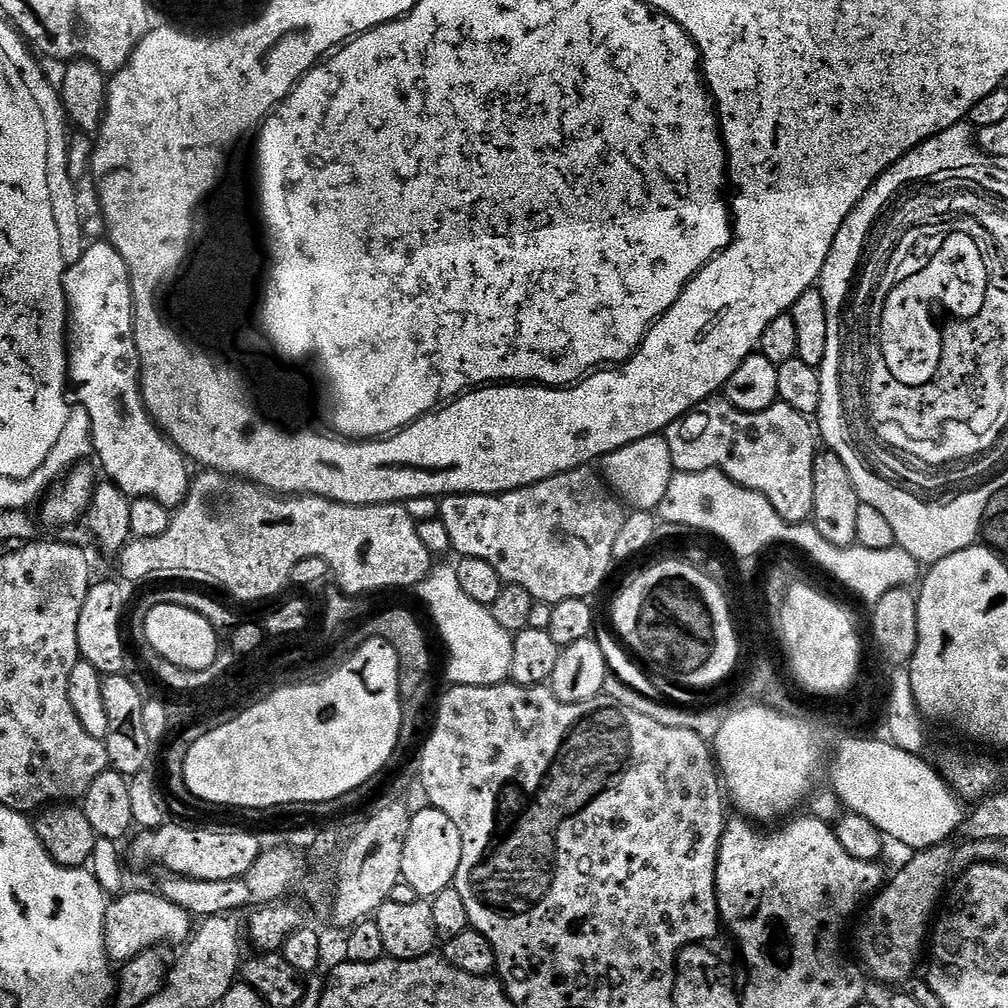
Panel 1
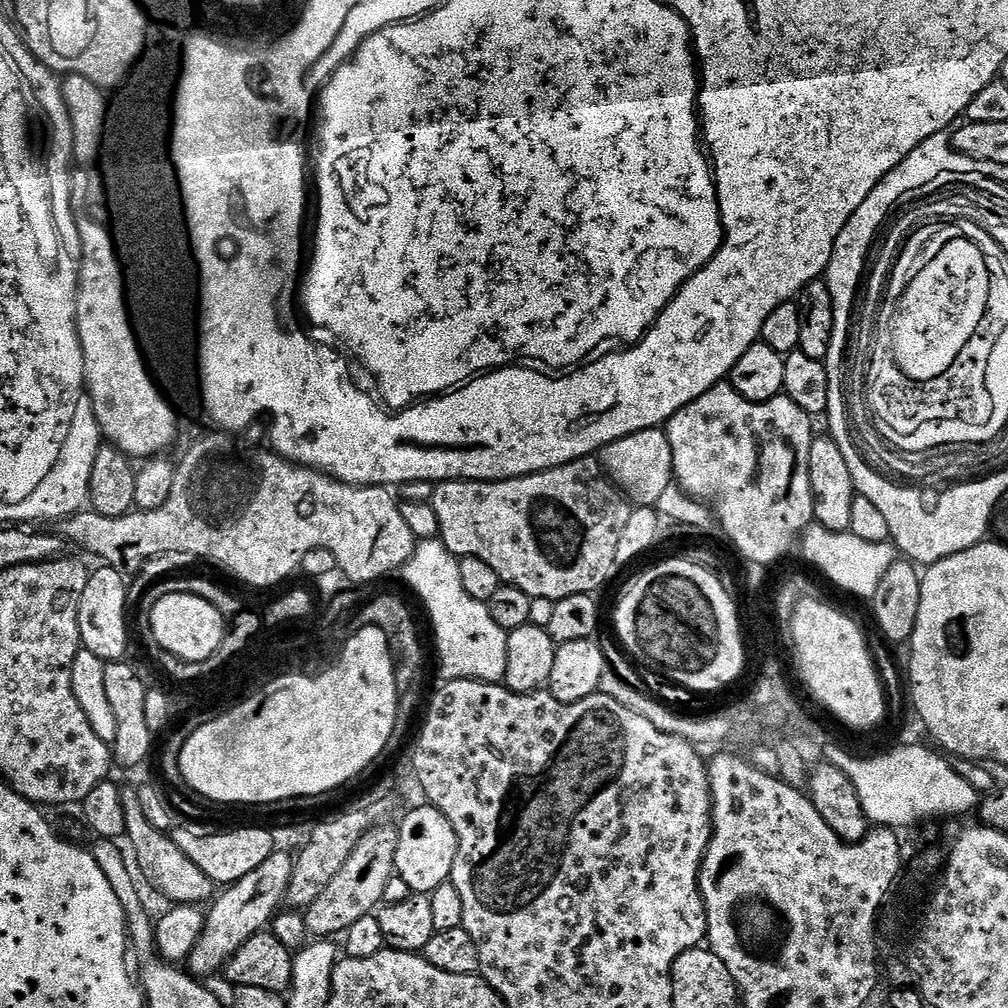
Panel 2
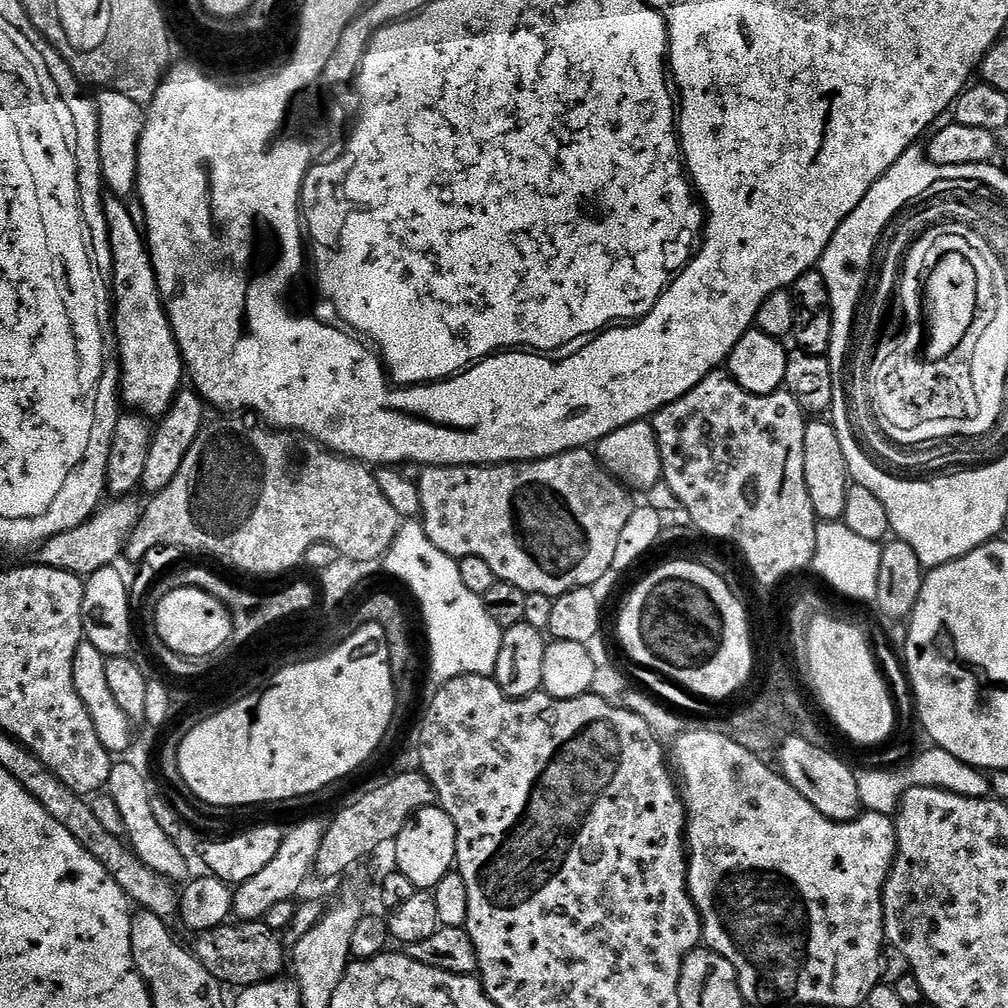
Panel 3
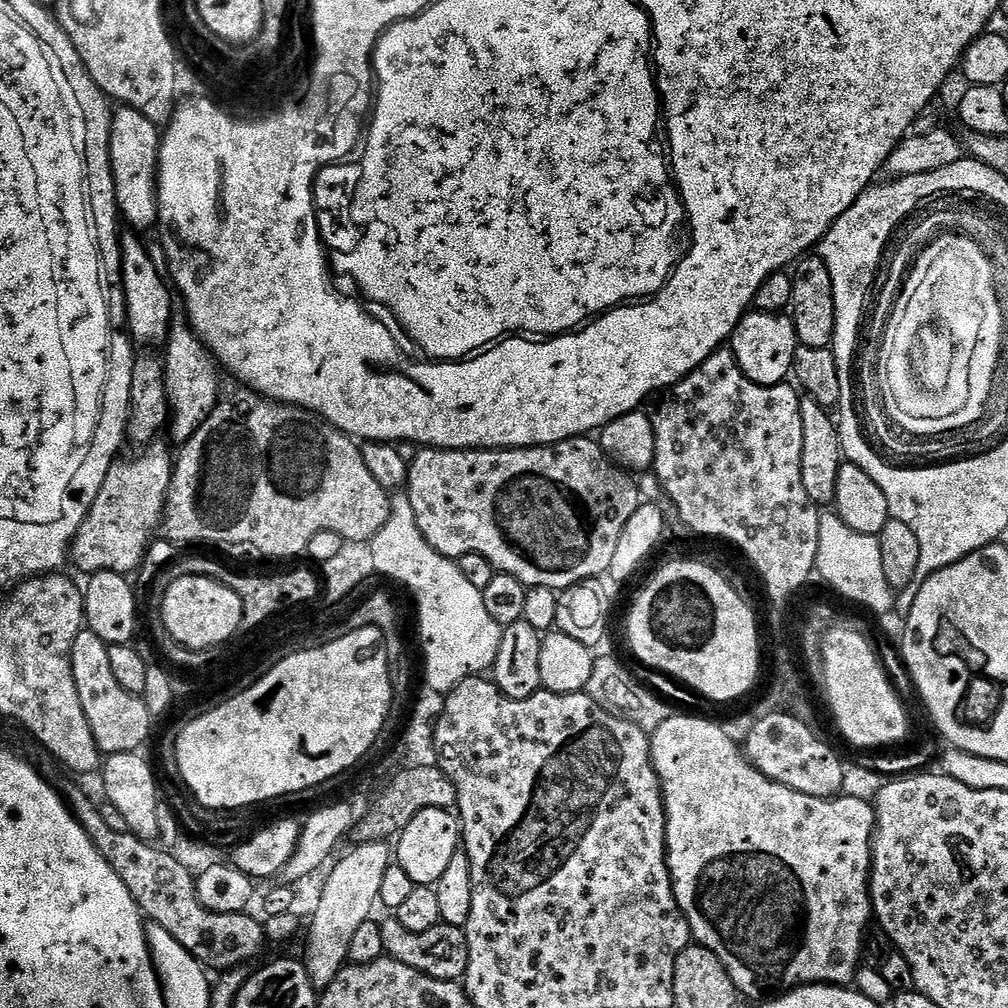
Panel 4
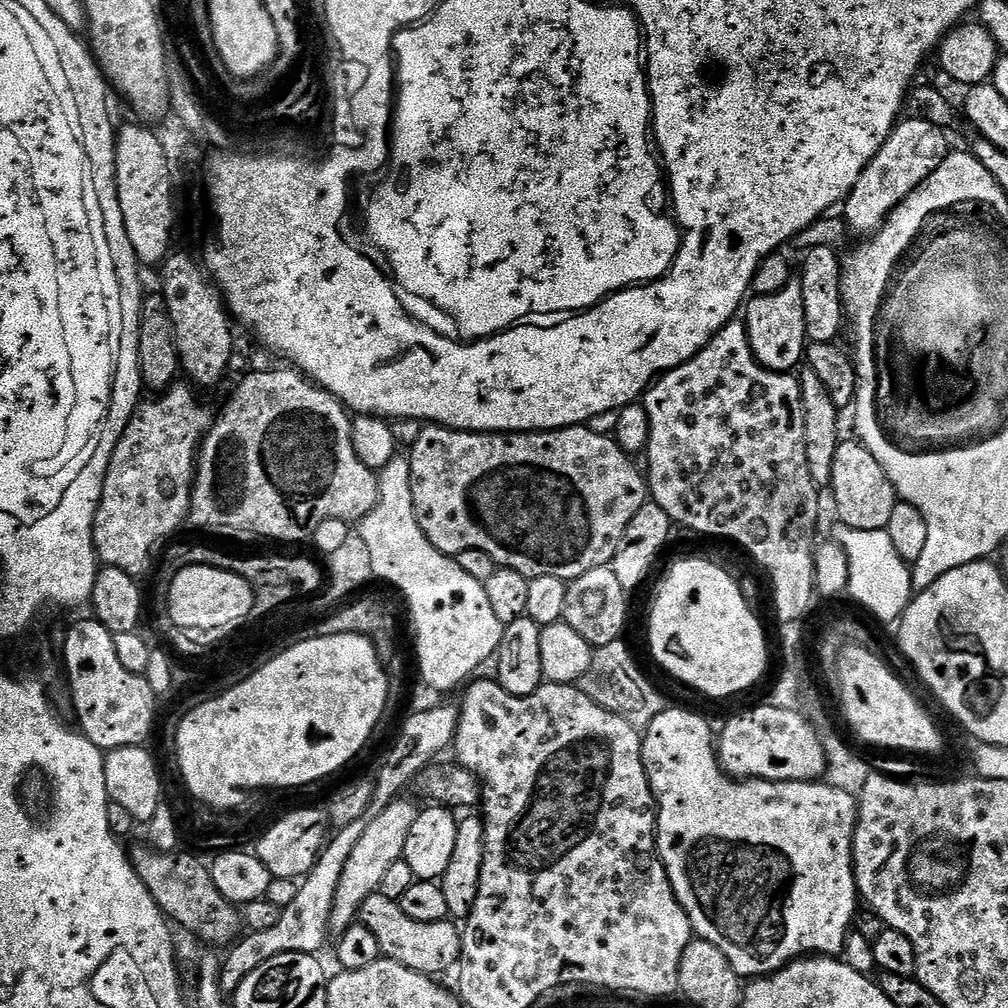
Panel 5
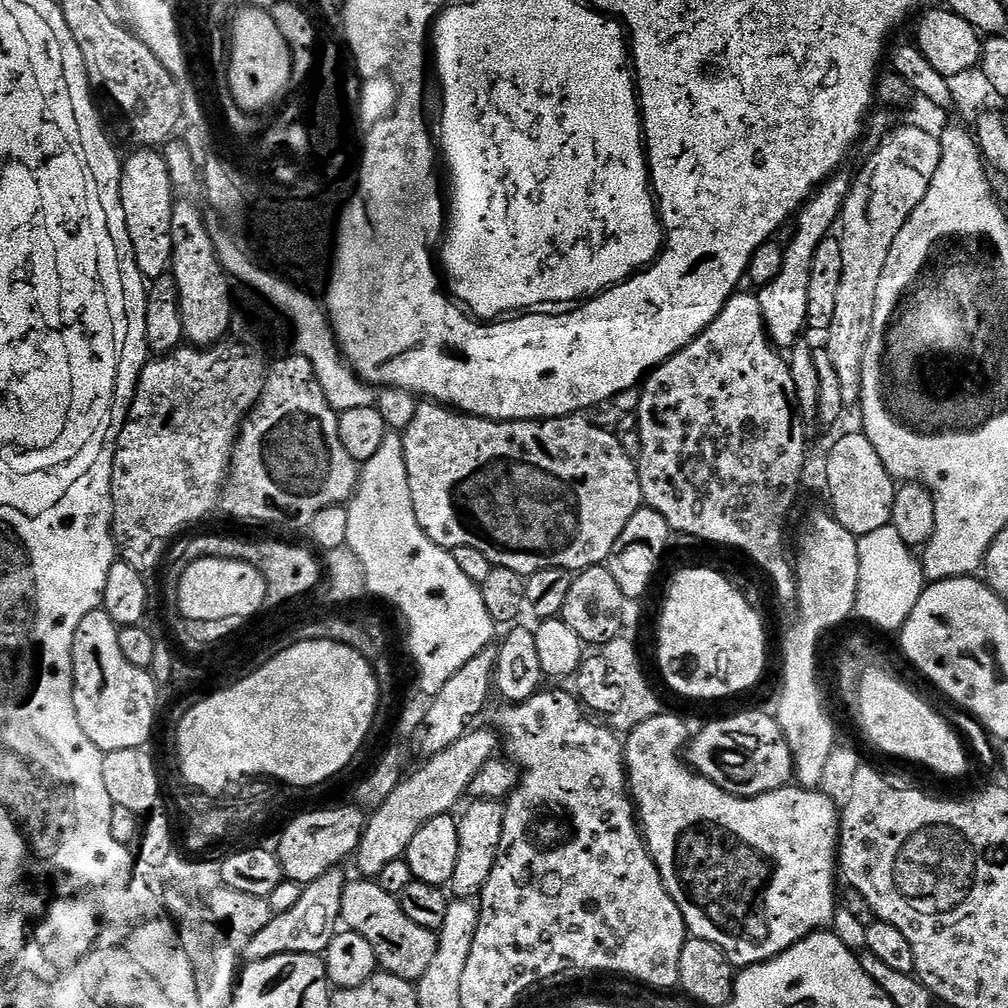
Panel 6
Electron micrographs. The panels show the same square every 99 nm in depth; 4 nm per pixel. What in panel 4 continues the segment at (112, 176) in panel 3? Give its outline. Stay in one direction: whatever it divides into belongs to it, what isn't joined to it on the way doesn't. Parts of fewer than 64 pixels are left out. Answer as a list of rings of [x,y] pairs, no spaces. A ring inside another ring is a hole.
[[[117,107],[112,112],[112,129],[108,139],[108,153],[112,163],[116,207],[129,229],[157,227],[156,171],[160,165],[161,129],[146,114],[133,108]]]

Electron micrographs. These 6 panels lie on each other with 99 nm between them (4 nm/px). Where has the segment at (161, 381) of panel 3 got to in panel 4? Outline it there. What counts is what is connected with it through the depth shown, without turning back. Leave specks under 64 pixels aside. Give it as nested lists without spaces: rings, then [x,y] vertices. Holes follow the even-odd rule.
[[[124,234],[119,237],[119,245],[121,248],[121,286],[124,288],[125,292],[127,331],[130,333],[131,339],[135,341],[137,345],[157,344],[157,346],[160,346],[167,341],[168,329],[171,328],[174,323],[174,317],[172,317],[172,298],[168,294],[169,285],[166,283],[162,272],[162,277],[160,277],[160,272],[158,269],[156,269],[156,264],[154,261],[152,261],[151,254],[144,249],[143,242],[136,237],[139,235],[128,235],[132,236],[126,236],[126,234]]]

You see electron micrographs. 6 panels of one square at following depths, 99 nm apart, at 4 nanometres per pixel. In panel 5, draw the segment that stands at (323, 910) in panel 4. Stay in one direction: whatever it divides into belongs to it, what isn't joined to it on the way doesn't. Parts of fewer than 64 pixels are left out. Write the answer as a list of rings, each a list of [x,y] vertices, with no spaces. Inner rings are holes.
[[[401,798],[386,806],[386,810],[382,810],[382,814],[378,814],[378,818],[370,822],[366,834],[362,834],[362,839],[354,846],[350,859],[342,870],[342,878],[338,878],[338,890],[334,894],[330,914],[333,933],[345,932],[350,925],[357,923],[362,902],[379,893],[382,877],[388,873],[390,866],[394,866],[394,862],[403,857],[406,838],[410,838],[410,826],[414,826],[417,811],[417,805],[412,805],[408,798]]]

